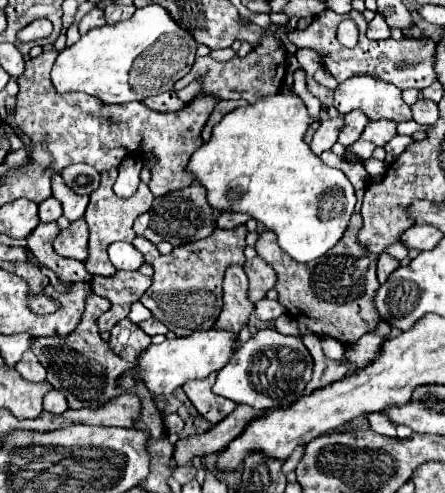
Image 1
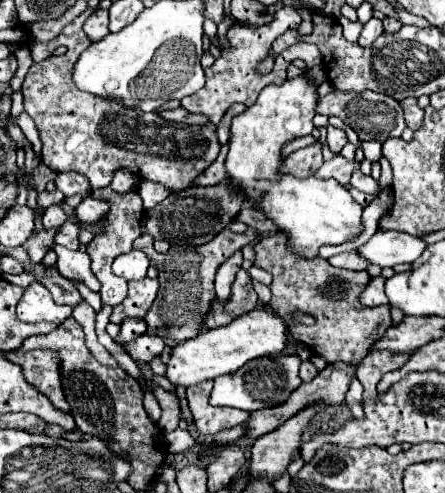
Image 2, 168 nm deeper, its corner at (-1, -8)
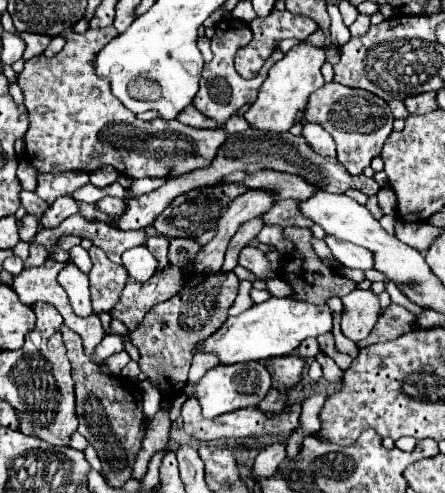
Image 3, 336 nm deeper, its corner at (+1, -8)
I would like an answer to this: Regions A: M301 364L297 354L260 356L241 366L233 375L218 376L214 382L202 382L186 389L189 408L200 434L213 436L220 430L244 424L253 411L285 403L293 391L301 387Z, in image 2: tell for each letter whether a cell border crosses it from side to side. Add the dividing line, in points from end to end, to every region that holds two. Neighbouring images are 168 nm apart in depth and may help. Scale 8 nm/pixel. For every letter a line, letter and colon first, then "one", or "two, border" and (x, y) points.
A: two, border (213, 382), (208, 398), (212, 405), (237, 407), (250, 412)

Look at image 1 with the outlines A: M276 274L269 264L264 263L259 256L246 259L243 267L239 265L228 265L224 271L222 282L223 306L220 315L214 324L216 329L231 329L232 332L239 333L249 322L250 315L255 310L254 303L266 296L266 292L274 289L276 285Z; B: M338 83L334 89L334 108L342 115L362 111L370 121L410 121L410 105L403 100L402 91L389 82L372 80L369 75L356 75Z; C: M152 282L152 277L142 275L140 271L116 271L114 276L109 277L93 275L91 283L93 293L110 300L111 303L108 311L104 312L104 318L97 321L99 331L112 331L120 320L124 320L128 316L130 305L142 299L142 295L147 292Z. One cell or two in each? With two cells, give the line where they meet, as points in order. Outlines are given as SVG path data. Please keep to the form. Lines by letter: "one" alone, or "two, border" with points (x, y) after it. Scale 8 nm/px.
A: two, border (243, 267), (243, 272), (248, 282), (247, 297), (253, 303)
B: one
C: one

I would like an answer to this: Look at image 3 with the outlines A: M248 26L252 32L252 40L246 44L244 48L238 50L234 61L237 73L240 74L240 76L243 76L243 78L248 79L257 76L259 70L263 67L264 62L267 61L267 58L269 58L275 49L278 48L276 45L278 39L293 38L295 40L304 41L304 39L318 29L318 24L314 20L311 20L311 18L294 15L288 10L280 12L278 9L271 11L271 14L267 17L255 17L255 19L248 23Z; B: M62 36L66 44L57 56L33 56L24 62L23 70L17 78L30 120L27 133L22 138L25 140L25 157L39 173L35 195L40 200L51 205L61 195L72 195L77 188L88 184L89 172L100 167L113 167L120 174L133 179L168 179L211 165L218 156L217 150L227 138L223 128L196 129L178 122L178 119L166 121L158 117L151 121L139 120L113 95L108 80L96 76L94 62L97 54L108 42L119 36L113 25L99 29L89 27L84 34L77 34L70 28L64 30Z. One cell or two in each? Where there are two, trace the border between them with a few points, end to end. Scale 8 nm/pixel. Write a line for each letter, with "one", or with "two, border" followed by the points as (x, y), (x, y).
A: one
B: two, border (88, 172), (86, 170), (69, 170), (59, 173), (39, 173)

